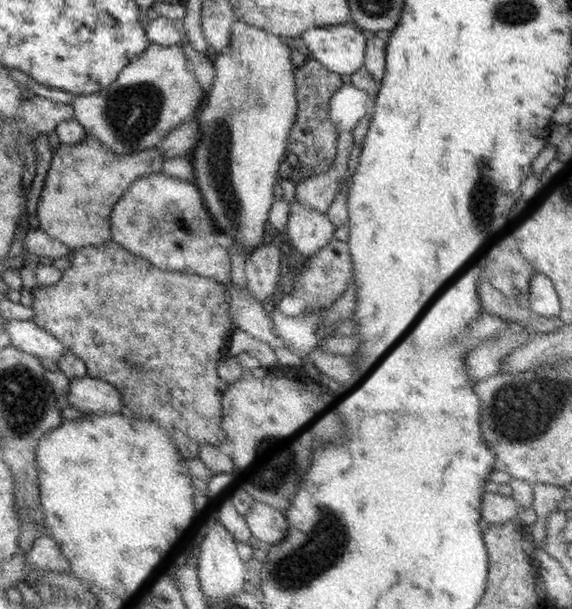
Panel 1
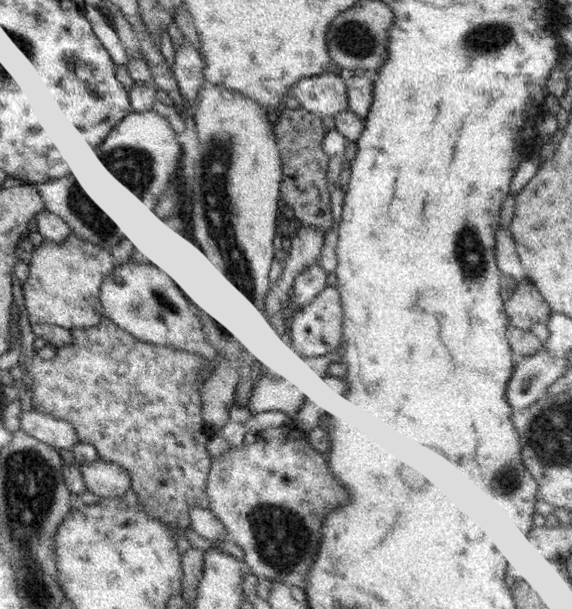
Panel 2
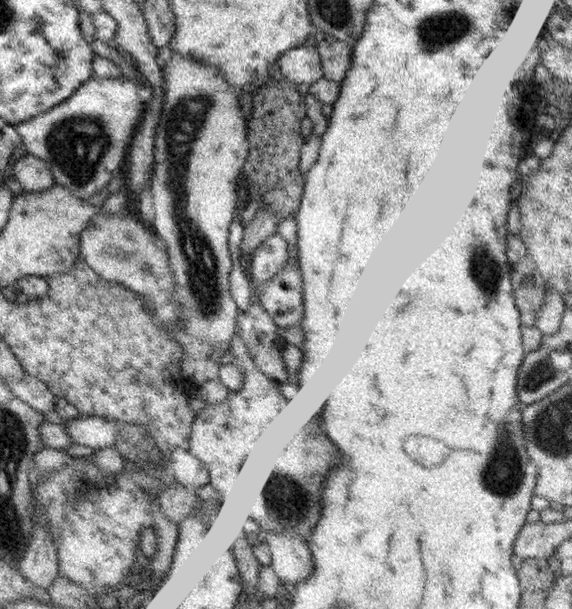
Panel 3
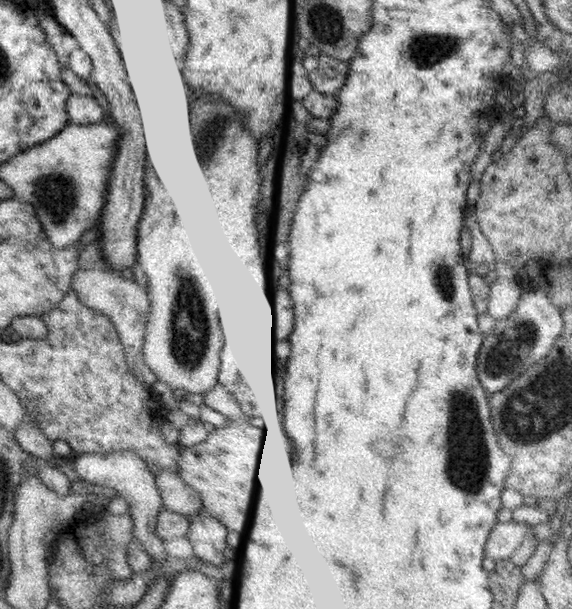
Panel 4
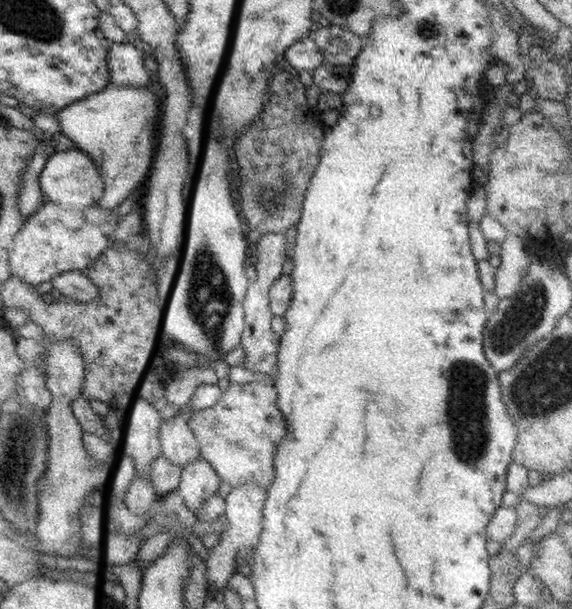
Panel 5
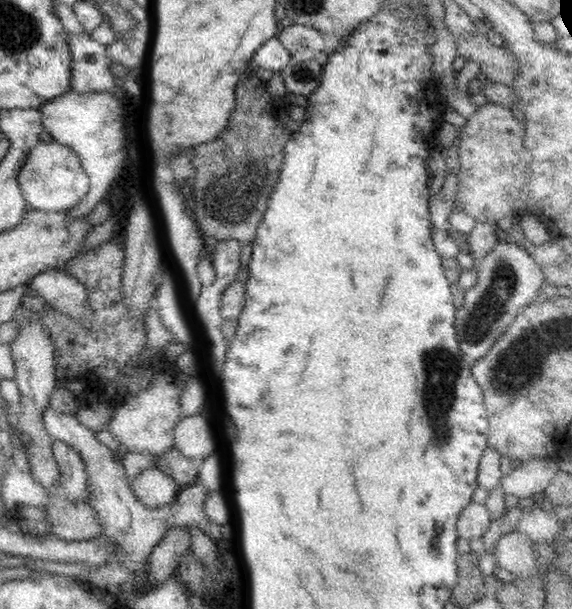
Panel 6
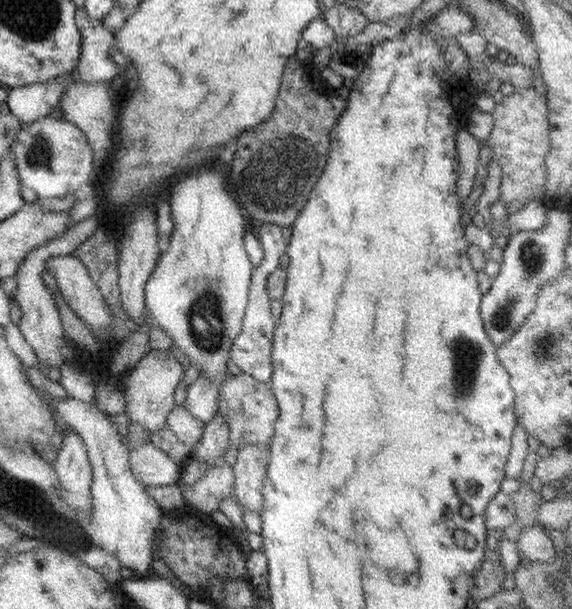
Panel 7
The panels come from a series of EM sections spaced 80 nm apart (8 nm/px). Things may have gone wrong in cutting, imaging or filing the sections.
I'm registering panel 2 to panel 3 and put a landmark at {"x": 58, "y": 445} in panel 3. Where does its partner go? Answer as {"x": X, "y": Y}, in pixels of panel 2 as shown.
{"x": 86, "y": 495}

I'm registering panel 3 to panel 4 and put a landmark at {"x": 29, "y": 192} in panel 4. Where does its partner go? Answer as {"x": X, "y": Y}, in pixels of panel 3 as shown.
{"x": 50, "y": 148}

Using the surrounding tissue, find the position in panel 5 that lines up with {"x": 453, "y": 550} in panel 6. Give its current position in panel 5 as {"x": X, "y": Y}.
{"x": 484, "y": 555}

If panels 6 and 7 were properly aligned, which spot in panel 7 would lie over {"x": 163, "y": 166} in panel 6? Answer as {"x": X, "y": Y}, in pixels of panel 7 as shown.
{"x": 212, "y": 146}

